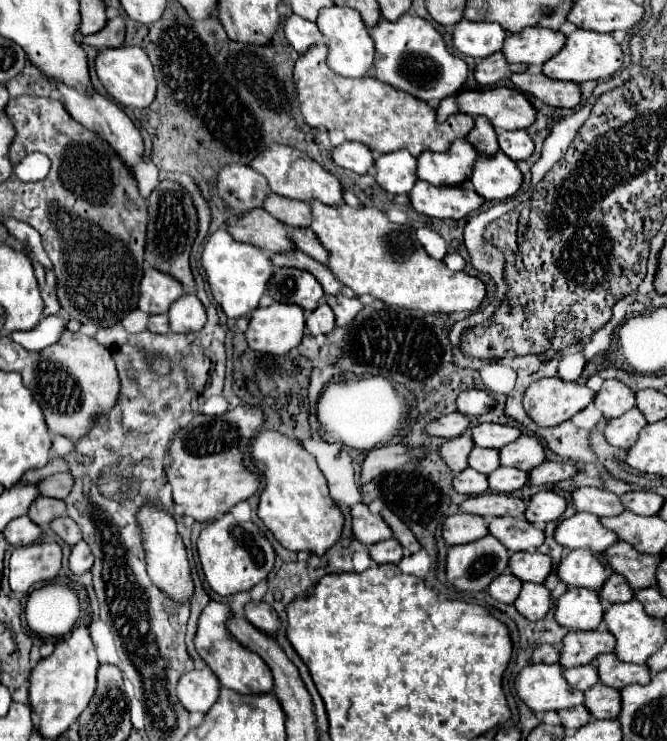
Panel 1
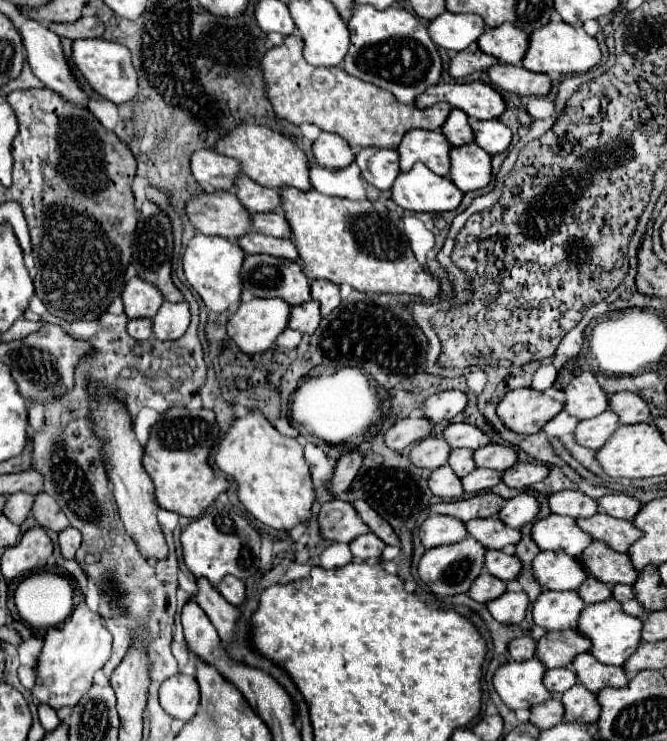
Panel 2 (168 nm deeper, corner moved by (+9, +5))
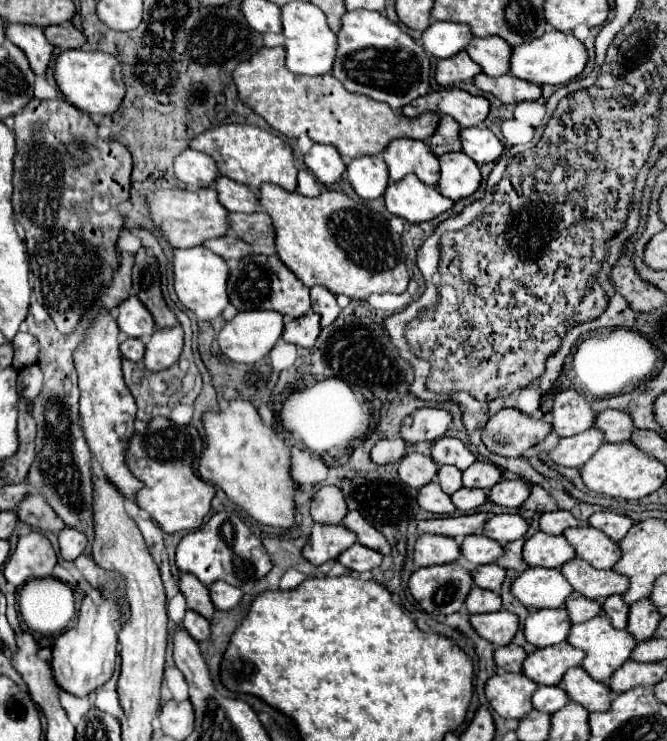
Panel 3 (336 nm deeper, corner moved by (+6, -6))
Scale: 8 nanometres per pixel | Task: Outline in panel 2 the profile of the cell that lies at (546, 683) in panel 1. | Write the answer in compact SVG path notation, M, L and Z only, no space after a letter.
M528 659L528 661L514 661L514 663L506 663L502 667L496 669L494 677L492 677L492 683L494 683L494 689L498 691L500 699L512 709L528 709L532 705L538 705L538 703L544 703L548 697L552 697L552 693L544 687L542 683L542 677L546 673L546 667L538 661L538 659Z

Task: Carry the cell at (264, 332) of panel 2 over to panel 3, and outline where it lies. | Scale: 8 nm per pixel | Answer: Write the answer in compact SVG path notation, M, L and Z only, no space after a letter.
M251 310L251 312L239 312L231 322L223 326L219 332L219 348L221 352L233 360L243 364L255 364L273 350L277 340L283 334L283 314L275 310Z

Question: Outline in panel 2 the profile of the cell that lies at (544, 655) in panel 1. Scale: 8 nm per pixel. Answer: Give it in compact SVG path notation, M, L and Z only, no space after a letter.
M522 635L518 639L512 639L508 643L508 653L514 661L526 661L526 659L532 659L534 657L534 651L536 651L536 643L532 637L528 635Z

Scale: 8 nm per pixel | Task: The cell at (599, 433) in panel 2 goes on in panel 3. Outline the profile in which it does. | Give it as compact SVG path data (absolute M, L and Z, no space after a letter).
M589 428L581 434L569 436L569 438L561 438L559 446L555 450L551 450L551 458L553 462L561 464L561 466L573 466L573 468L581 468L595 452L597 448L605 442L603 432L599 428Z

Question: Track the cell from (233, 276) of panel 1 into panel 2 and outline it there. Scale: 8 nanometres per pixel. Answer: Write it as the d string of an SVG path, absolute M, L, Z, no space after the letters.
M198 233L186 245L186 251L182 257L182 267L184 267L186 281L202 297L204 305L214 313L222 313L228 309L228 305L240 301L242 261L244 261L244 251L240 249L238 243L228 241L224 237L210 237L210 235Z

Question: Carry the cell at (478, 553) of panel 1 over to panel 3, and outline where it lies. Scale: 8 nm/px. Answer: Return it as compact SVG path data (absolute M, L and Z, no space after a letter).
M459 562L419 568L409 580L409 590L413 598L429 614L459 612L471 588L471 572Z

